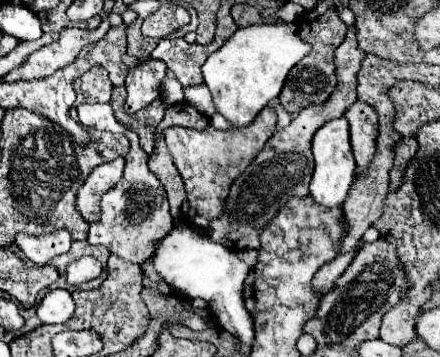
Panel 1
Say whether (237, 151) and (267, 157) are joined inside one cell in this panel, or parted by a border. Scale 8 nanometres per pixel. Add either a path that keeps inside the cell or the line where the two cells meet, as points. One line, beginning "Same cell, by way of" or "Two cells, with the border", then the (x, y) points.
Two cells, with the border (230, 190), (236, 178), (239, 178), (242, 172), (248, 169), (248, 166), (258, 155), (258, 152), (264, 148), (266, 142), (274, 135), (275, 130)

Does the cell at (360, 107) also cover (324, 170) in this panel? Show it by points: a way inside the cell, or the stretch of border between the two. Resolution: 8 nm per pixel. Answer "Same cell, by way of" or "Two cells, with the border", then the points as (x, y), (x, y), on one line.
Two cells, with the border (343, 117), (346, 118), (346, 120), (349, 122), (349, 137), (352, 152), (357, 164), (358, 172)

